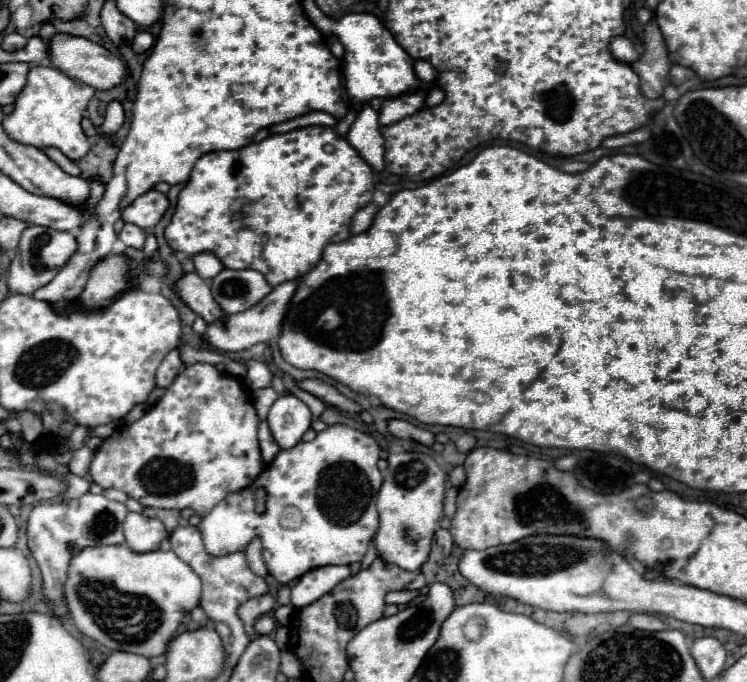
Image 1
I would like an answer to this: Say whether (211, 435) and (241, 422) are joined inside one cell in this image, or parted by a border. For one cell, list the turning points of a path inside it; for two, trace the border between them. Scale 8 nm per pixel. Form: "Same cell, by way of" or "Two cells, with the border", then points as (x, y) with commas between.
Same cell, by way of (229, 432)

